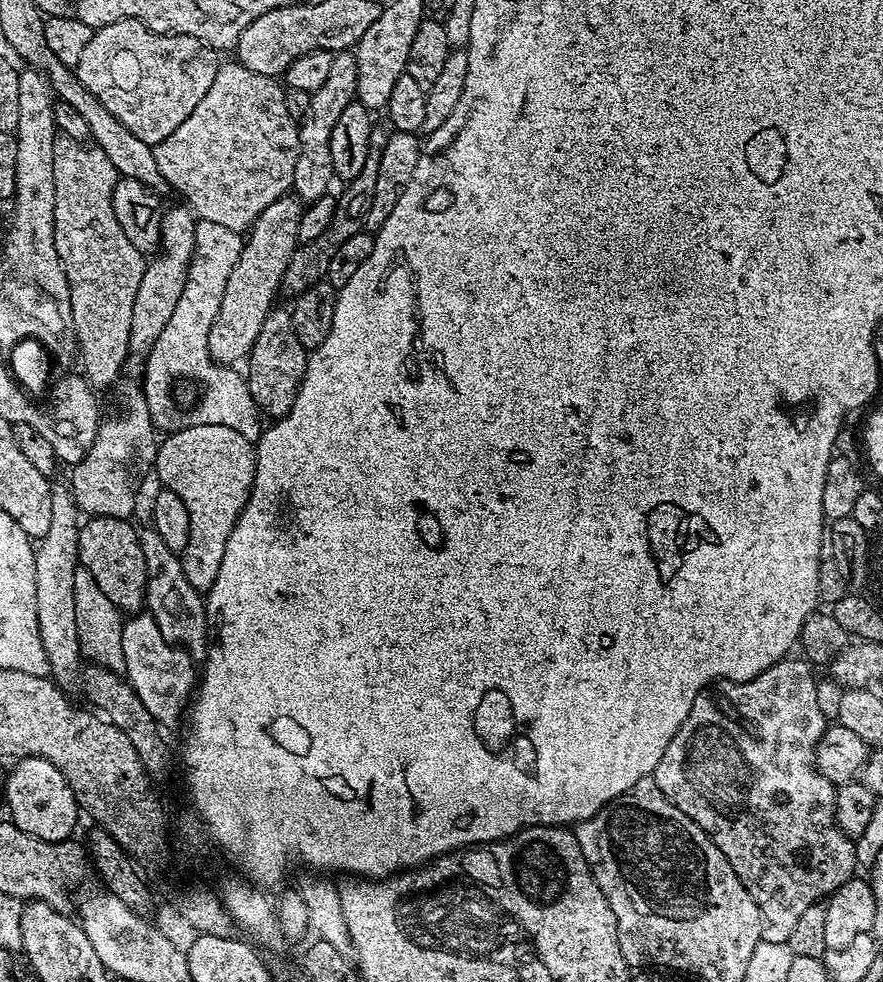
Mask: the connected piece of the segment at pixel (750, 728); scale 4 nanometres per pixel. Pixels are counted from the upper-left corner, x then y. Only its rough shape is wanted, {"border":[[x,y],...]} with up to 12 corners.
{"border":[[803,658],[703,688],[654,773],[760,911],[853,879]]}

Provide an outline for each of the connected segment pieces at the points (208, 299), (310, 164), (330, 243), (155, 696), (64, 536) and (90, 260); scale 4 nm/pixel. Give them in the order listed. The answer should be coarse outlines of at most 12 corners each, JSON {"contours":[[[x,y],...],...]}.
{"contours":[[[197,219],[186,286],[142,369],[150,414],[175,380],[204,393],[195,423],[255,442],[247,379],[208,349],[241,233]],[[337,52],[298,120],[291,191],[311,202],[334,184],[330,134],[356,100],[358,68]],[[389,133],[370,134],[366,166],[336,196],[322,238],[297,243],[283,291],[305,292],[328,275],[336,245],[365,231]],[[147,614],[123,621],[122,671],[162,726],[189,711],[198,664]],[[53,483],[35,545],[38,626],[51,679],[82,680],[74,604],[82,513]],[[54,142],[54,246],[78,360],[125,371],[145,253],[100,148]]]}

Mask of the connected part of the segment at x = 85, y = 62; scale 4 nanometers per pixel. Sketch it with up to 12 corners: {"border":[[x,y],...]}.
{"border":[[140,20],[93,31],[76,76],[136,138],[158,145],[222,63]]}

